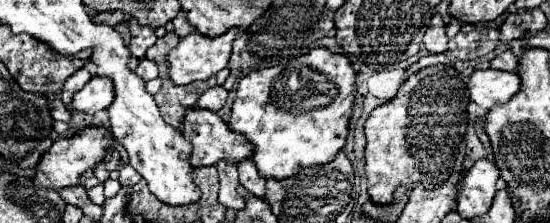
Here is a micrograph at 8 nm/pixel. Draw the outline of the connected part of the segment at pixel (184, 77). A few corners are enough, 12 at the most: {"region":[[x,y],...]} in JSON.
{"region":[[241,29],[219,37],[193,31],[167,55],[175,85],[227,67]]}

